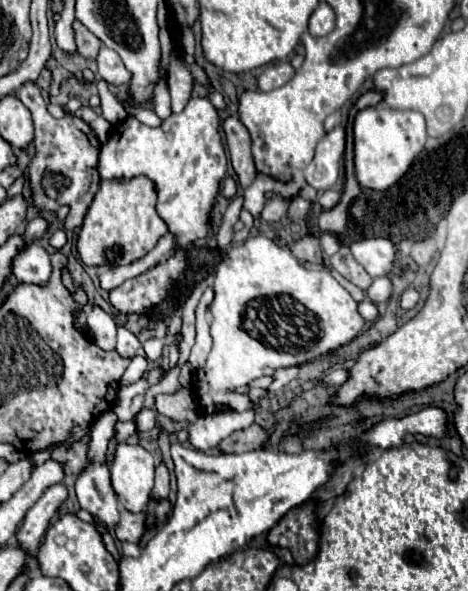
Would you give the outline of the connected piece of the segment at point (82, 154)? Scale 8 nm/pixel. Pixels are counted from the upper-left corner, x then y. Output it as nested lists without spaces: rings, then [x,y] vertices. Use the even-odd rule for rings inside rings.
[[[26,82],[20,92],[18,98],[22,100],[22,104],[32,112],[32,120],[34,120],[34,128],[36,128],[36,138],[34,138],[34,146],[36,146],[36,154],[28,164],[28,180],[30,180],[30,190],[32,190],[32,204],[34,208],[38,208],[40,212],[50,212],[60,208],[62,204],[66,204],[70,208],[68,216],[64,218],[64,224],[82,224],[86,210],[94,198],[94,194],[98,192],[100,186],[100,174],[98,174],[98,152],[100,152],[100,142],[96,138],[96,134],[92,132],[92,128],[70,114],[70,118],[54,118],[48,110],[46,110],[46,102],[40,96],[40,90],[34,82]],[[54,172],[54,174],[64,174],[66,178],[70,178],[70,186],[66,188],[64,196],[60,196],[58,200],[50,200],[42,188],[42,176]]]

